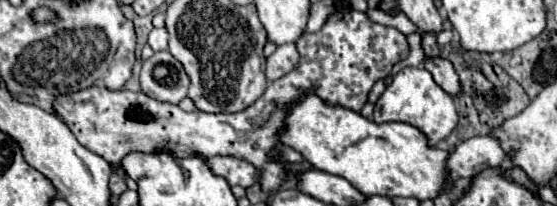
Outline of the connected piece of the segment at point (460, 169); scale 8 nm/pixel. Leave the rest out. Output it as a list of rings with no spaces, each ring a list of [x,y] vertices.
[[[493,135],[485,137],[473,137],[463,141],[457,149],[451,151],[451,157],[447,161],[449,177],[461,179],[461,177],[473,177],[489,167],[499,167],[509,159],[509,155],[501,149],[501,143]]]

